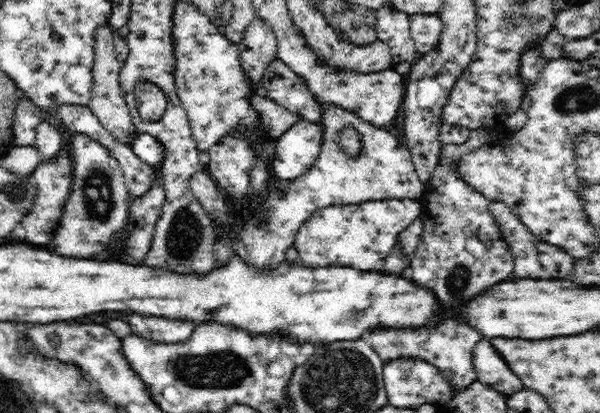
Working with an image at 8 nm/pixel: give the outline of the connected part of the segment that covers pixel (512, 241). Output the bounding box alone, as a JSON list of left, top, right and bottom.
[489,201,544,279]

